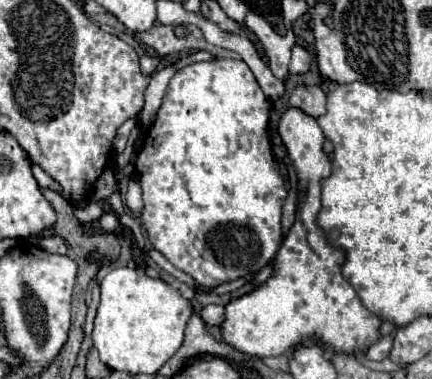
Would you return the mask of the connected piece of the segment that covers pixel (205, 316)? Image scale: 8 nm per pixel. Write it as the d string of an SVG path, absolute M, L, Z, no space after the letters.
M205 305L199 315L205 321L205 325L221 325L225 319L223 305Z

